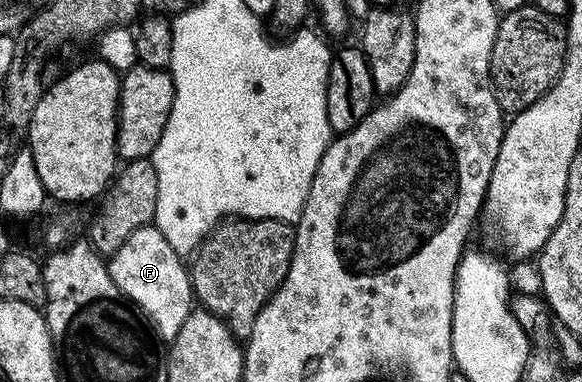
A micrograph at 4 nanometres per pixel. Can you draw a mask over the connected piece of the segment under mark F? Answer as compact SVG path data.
M151 224L136 228L136 232L124 240L120 252L109 255L108 265L112 280L116 280L116 288L120 288L124 296L128 296L145 312L158 337L173 340L192 309L190 271L183 255L176 253L157 226Z

